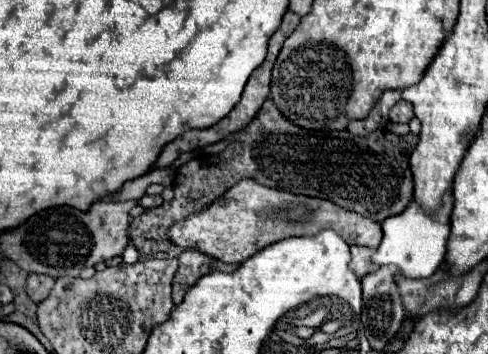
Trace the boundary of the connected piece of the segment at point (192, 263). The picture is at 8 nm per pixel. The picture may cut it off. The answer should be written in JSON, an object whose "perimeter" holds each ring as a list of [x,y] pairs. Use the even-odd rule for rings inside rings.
{"perimeter":[[[187,250],[179,254],[179,268],[173,278],[173,302],[179,304],[191,284],[195,284],[201,276],[213,272],[213,270],[223,270],[223,272],[233,272],[237,266],[235,264],[223,264],[219,260],[211,260],[211,256],[201,254],[197,250]]]}

